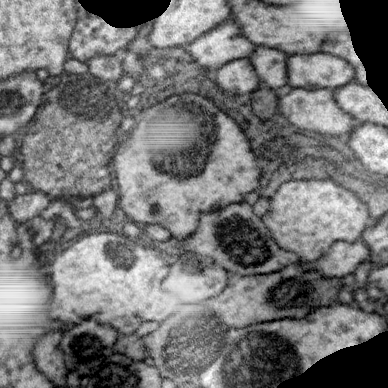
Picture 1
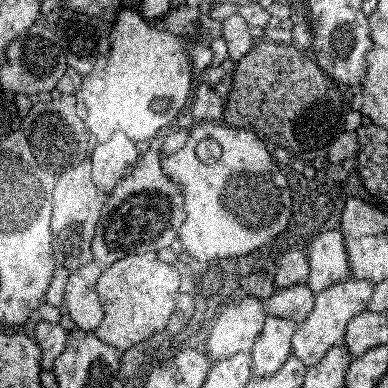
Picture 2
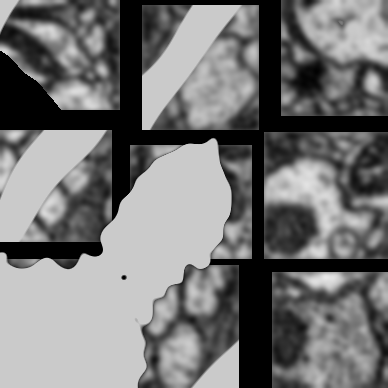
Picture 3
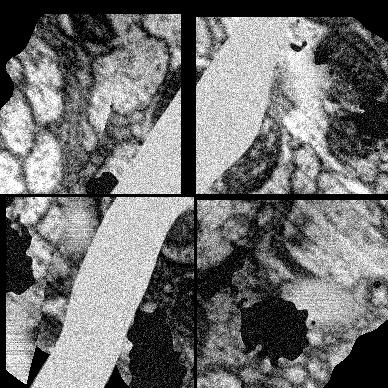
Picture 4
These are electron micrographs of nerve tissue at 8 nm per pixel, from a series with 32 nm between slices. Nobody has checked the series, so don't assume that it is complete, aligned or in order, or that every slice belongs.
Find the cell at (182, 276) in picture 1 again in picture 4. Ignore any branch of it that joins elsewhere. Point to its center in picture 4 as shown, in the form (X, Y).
(306, 165)

